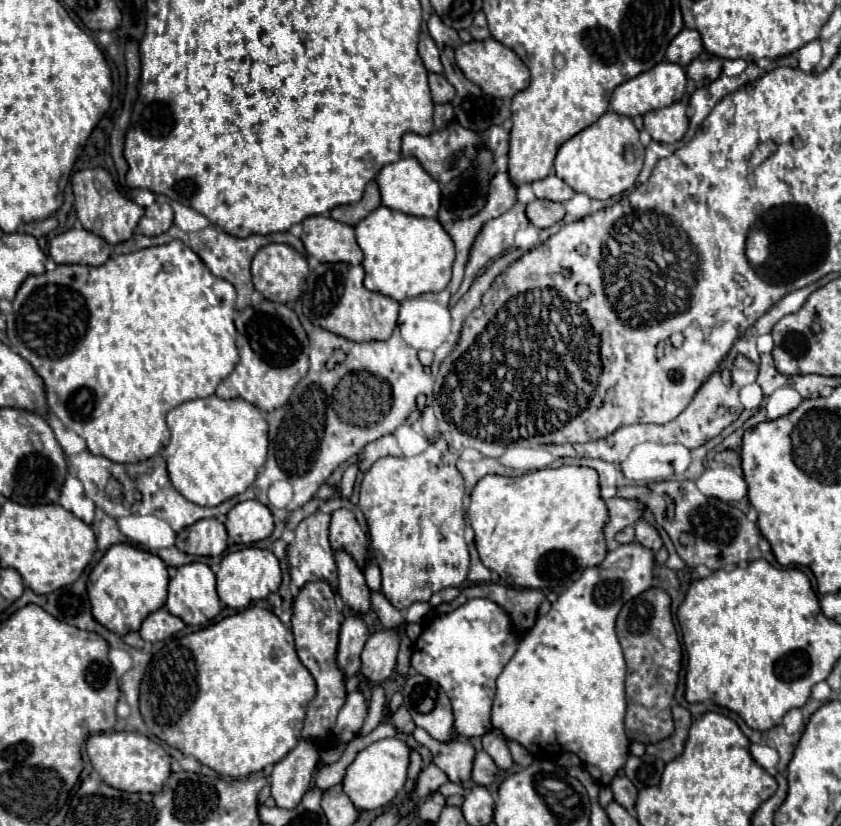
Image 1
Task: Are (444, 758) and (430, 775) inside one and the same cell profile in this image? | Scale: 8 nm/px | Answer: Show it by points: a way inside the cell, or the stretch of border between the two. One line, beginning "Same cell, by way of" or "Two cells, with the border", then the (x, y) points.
Two cells, with the border (432, 763), (436, 764), (446, 774), (446, 777), (448, 777), (449, 781)

